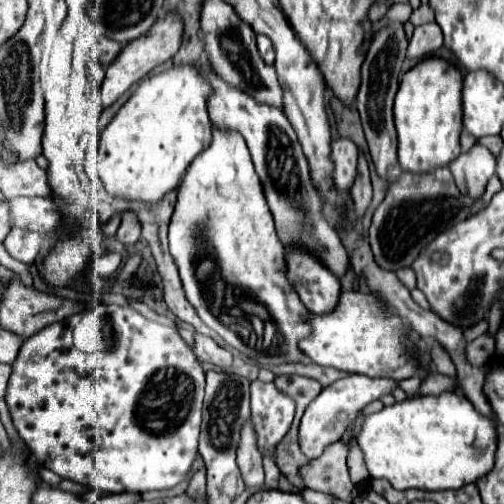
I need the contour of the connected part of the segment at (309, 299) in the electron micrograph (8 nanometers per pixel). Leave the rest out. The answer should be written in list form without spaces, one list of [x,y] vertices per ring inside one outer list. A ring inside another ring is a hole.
[[[305,249],[287,251],[287,277],[311,313],[331,313],[341,285],[337,277]]]

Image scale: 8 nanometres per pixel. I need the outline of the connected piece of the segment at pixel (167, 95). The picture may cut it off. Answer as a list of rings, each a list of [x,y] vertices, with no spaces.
[[[179,65],[145,77],[101,135],[99,175],[105,191],[147,203],[173,191],[193,157],[211,141],[207,99],[209,81],[201,77],[199,65]]]

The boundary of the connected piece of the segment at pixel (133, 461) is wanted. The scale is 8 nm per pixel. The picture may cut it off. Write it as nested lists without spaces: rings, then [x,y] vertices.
[[[107,305],[107,319],[113,325],[111,343],[109,343],[109,347],[103,347],[103,351],[83,353],[83,351],[75,349],[73,341],[71,341],[71,333],[81,319],[83,319],[83,313],[77,313],[55,325],[49,325],[49,327],[37,331],[33,337],[29,337],[23,343],[23,347],[19,349],[19,355],[13,363],[13,373],[11,373],[11,379],[7,385],[7,395],[5,395],[5,401],[11,411],[11,419],[13,419],[13,425],[19,433],[19,437],[25,441],[25,445],[29,445],[29,449],[33,451],[33,455],[41,467],[55,471],[63,479],[71,479],[71,481],[77,481],[77,483],[83,483],[83,485],[89,485],[89,487],[95,487],[101,491],[143,493],[143,491],[151,491],[151,489],[169,489],[169,487],[175,487],[177,483],[189,479],[191,465],[197,457],[197,439],[199,439],[201,407],[203,407],[203,391],[205,391],[205,371],[203,371],[201,363],[197,361],[197,357],[193,355],[193,351],[181,339],[177,329],[151,321],[131,307]]]

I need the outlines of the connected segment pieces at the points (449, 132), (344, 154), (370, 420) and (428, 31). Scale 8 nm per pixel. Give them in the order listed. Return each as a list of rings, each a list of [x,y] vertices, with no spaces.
[[[427,57],[403,75],[393,111],[399,135],[399,163],[405,171],[433,171],[449,165],[461,153],[461,81],[461,71],[441,57]]]
[[[333,139],[331,141],[331,157],[333,157],[333,183],[337,189],[349,191],[357,177],[357,155],[359,149],[349,139]]]
[[[445,391],[441,395],[423,395],[383,407],[379,413],[373,413],[365,419],[357,441],[365,455],[371,477],[387,479],[395,489],[415,487],[425,491],[447,491],[475,483],[493,469],[497,451],[497,421],[481,417],[481,413],[477,413],[471,401],[461,393]]]
[[[425,23],[415,27],[415,33],[409,41],[409,49],[407,55],[415,57],[415,59],[423,59],[431,53],[431,49],[439,49],[443,45],[443,37],[441,37],[441,29],[437,23]]]

